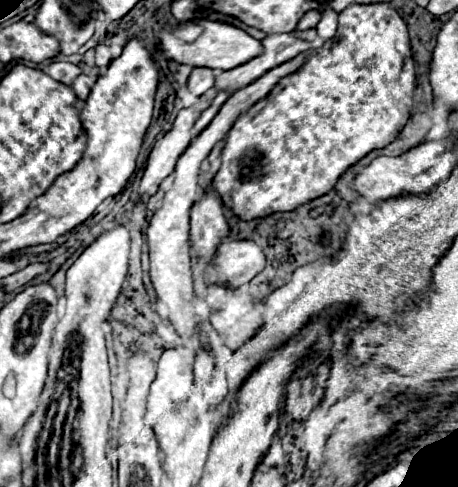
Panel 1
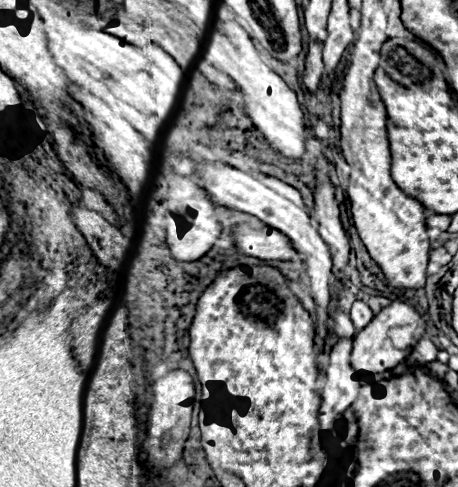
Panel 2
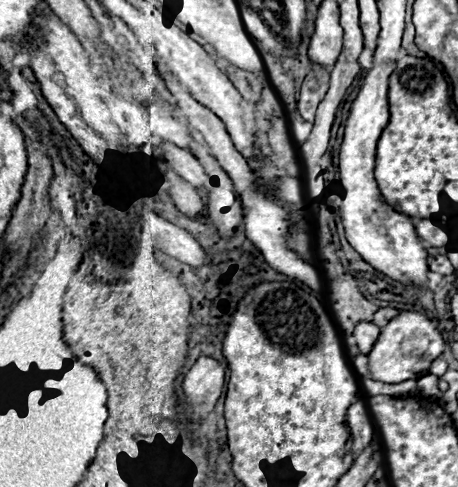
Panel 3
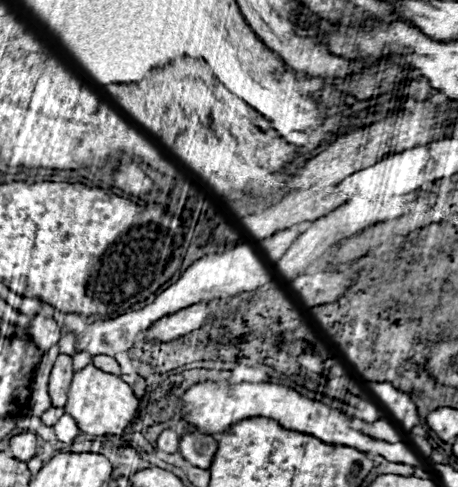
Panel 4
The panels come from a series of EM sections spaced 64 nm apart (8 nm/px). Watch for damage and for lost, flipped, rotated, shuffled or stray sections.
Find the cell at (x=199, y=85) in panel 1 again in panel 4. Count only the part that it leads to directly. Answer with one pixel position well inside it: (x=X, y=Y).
(x=108, y=366)

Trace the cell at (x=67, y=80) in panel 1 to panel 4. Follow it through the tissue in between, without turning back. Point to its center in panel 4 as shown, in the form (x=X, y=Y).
(x=199, y=478)

